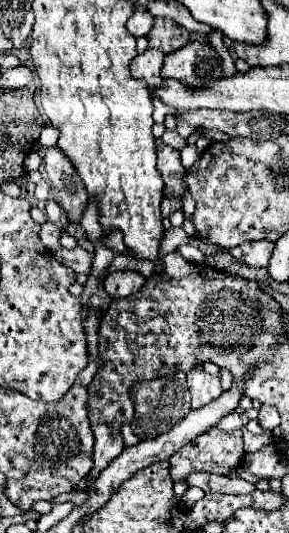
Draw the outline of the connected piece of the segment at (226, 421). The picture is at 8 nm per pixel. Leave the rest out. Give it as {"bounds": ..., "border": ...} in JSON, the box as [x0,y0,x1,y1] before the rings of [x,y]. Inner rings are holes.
{"bounds":[211,412,242,432],"border":[[[232,412],[230,415],[224,417],[218,425],[215,425],[211,428],[218,428],[226,432],[230,432],[233,430],[241,429],[242,428],[242,420],[236,412]]]}

